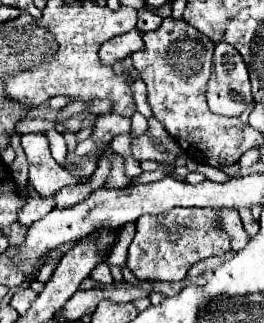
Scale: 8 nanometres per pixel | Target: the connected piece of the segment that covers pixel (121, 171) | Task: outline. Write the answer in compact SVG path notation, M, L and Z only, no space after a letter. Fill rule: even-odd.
M112 153L110 161L112 161L112 167L110 167L110 173L106 177L104 187L128 187L128 185L132 185L132 179L126 175L126 165L124 165L126 157Z

